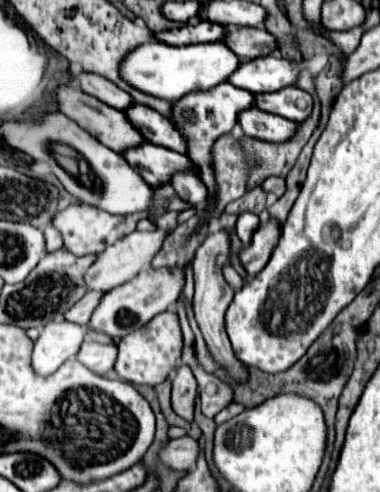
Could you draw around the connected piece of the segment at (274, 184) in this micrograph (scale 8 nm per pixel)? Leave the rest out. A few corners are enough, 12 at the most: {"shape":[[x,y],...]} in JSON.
{"shape":[[268,178],[262,188],[278,198],[286,190],[282,178]]}

